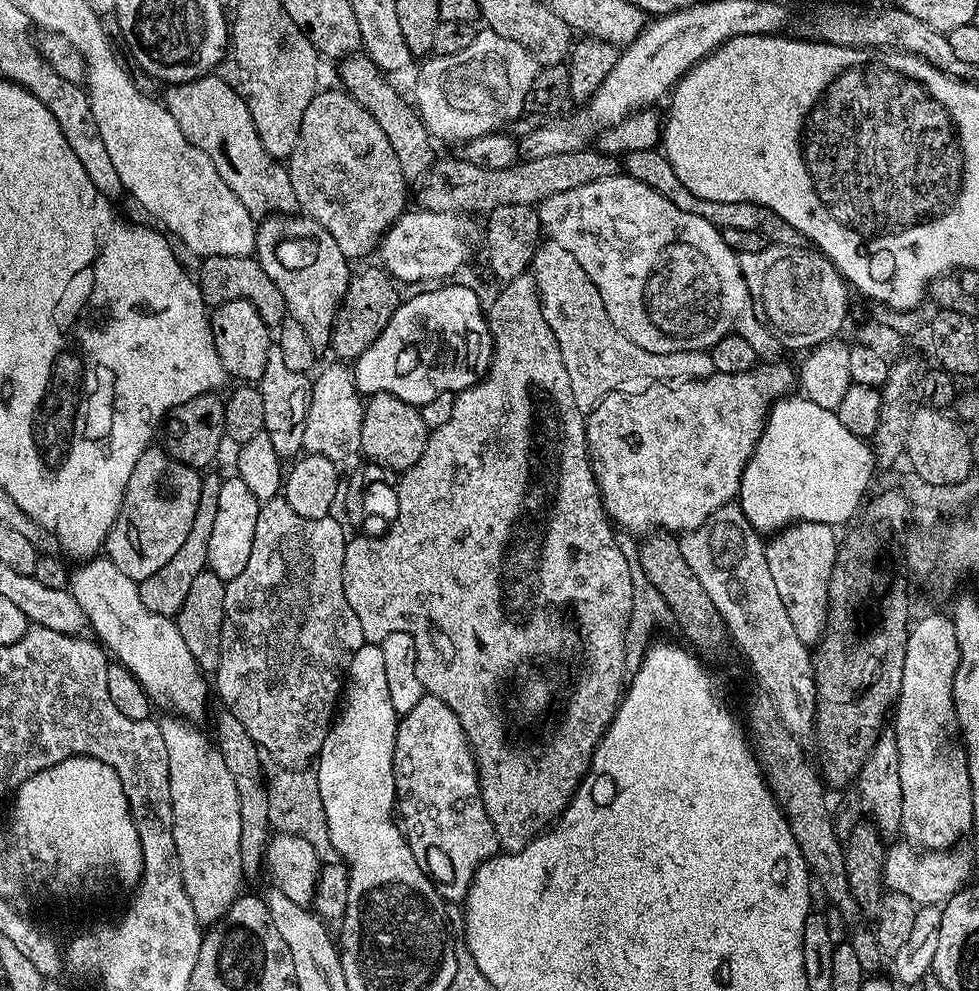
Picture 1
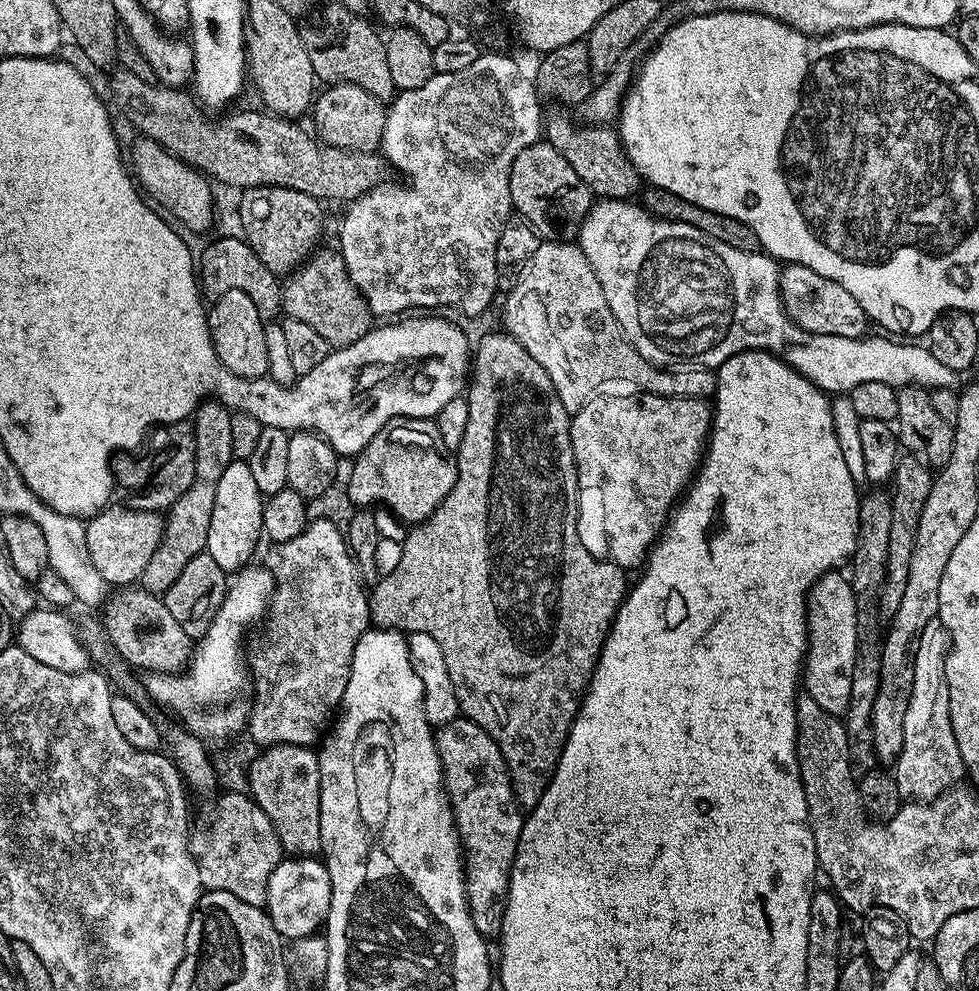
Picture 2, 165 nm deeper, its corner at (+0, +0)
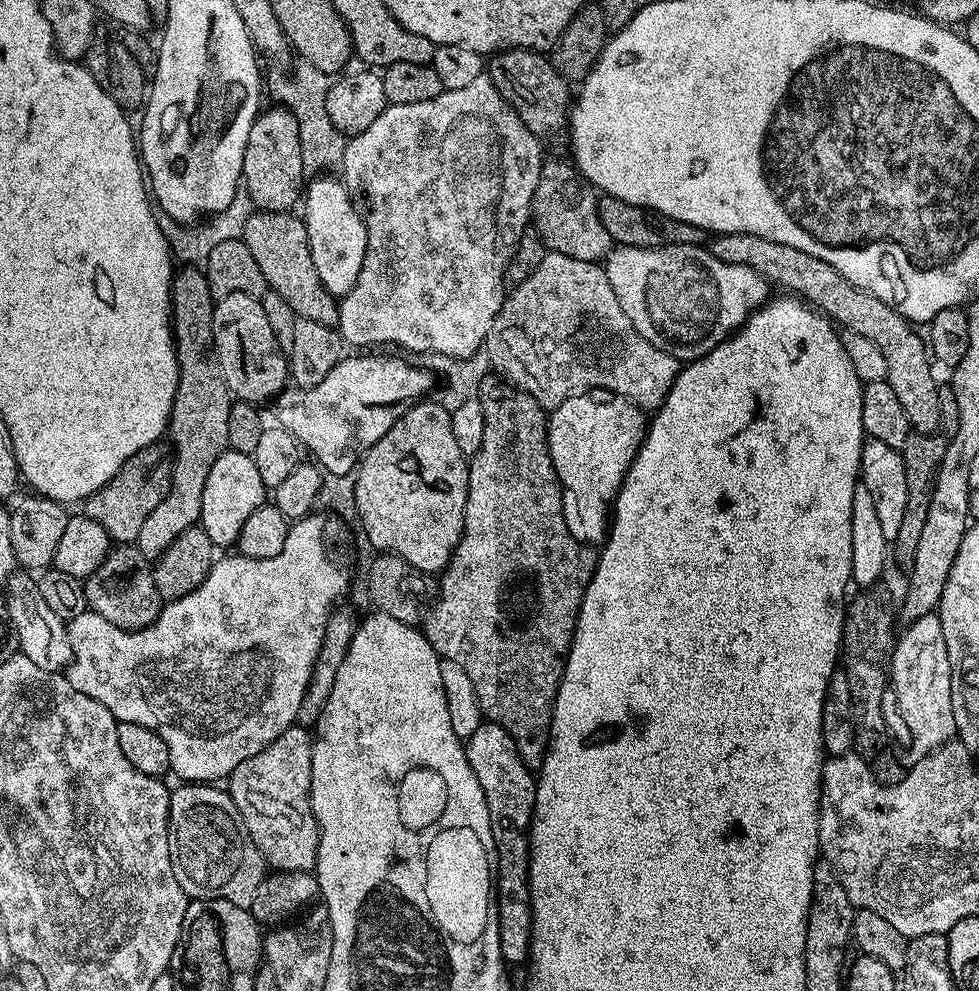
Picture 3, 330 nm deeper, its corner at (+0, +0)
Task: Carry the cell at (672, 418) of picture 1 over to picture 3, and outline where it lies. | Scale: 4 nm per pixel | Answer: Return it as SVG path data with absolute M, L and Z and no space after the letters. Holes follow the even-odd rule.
M589 390L567 396L551 409L547 421L548 449L564 494L566 526L581 544L603 545L610 527L610 505L644 440L645 409L615 392Z

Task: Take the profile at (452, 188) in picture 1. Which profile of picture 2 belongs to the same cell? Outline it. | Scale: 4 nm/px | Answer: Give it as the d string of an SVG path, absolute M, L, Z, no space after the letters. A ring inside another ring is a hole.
M119 68L111 73L112 81L108 86L121 114L140 131L141 137L162 145L217 185L229 184L235 190L262 186L289 188L310 194L321 202L351 202L385 179L385 161L372 152L335 148L321 142L309 129L308 133L299 128L296 125L299 123L274 116L267 110L232 112L217 124L207 124L196 113L197 105L189 93L187 96L187 91L165 88L159 82L147 84L138 73Z

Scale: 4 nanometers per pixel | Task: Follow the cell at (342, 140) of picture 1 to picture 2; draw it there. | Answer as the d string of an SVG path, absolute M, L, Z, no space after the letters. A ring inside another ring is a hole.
M334 84L323 89L314 100L316 128L314 132L323 143L335 148L349 148L352 152L372 152L379 149L386 126L385 101L353 84Z

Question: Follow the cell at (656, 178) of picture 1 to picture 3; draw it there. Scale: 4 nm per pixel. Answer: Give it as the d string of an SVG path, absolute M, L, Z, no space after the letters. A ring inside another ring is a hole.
M505 48L493 55L486 64L486 74L494 82L494 86L508 100L509 106L522 118L526 130L534 134L541 145L552 144L560 135L565 135L568 127L568 114L570 111L570 92L568 96L569 81L558 69L552 65L551 59L545 53L534 52L531 48Z

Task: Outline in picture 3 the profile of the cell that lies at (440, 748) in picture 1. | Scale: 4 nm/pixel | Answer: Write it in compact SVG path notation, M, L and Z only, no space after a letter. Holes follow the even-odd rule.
M481 722L478 730L463 741L466 762L486 794L490 810L490 830L494 849L494 932L500 938L505 965L523 965L529 959L532 941L532 907L528 901L528 830L532 827L532 807L536 801L533 769L527 768L506 730L491 722Z

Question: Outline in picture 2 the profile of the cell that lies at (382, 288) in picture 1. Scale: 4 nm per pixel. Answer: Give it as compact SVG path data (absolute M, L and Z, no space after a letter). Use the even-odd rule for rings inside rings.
M323 248L313 252L283 281L283 315L290 320L306 322L306 326L326 338L329 349L335 350L358 342L358 338L373 327L374 317L354 282L350 282L346 262L339 251Z

